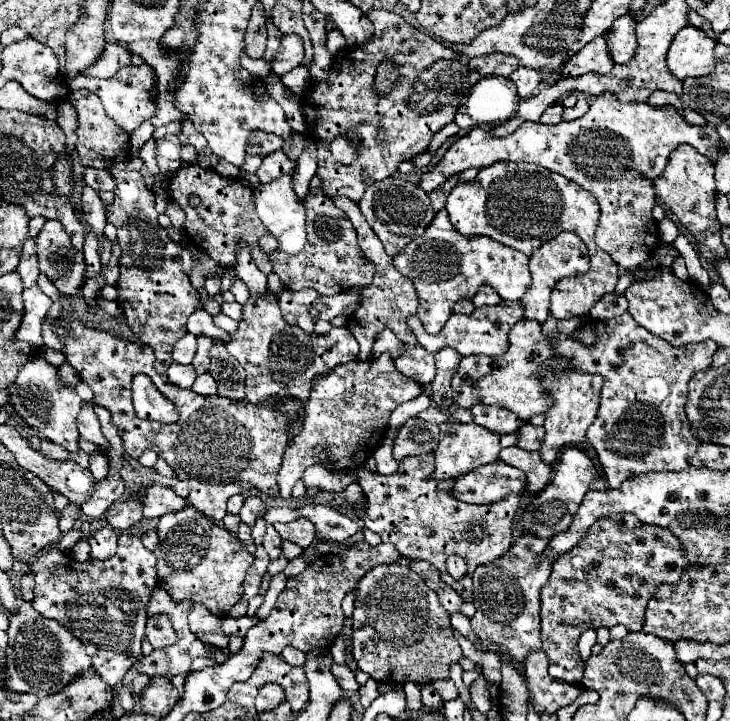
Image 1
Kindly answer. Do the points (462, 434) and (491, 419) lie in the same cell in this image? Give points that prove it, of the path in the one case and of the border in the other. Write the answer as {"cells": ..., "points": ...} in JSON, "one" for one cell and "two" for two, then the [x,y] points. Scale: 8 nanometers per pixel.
{"cells":"two","points":[[473,422],[477,423],[477,425],[480,425],[481,427],[485,427],[485,429],[494,431],[496,434],[511,434],[514,432],[518,432]]}

